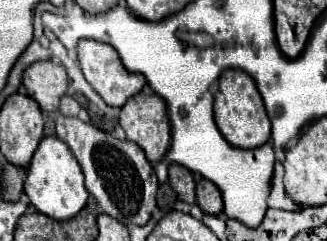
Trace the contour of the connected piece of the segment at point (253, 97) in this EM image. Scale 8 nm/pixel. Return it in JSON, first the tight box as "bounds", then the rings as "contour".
{"bounds":[214,69,270,149],"contour":[[[226,69],[218,79],[218,91],[214,95],[214,119],[224,139],[242,149],[254,149],[270,139],[270,119],[266,115],[260,93],[248,73],[242,69]]]}

